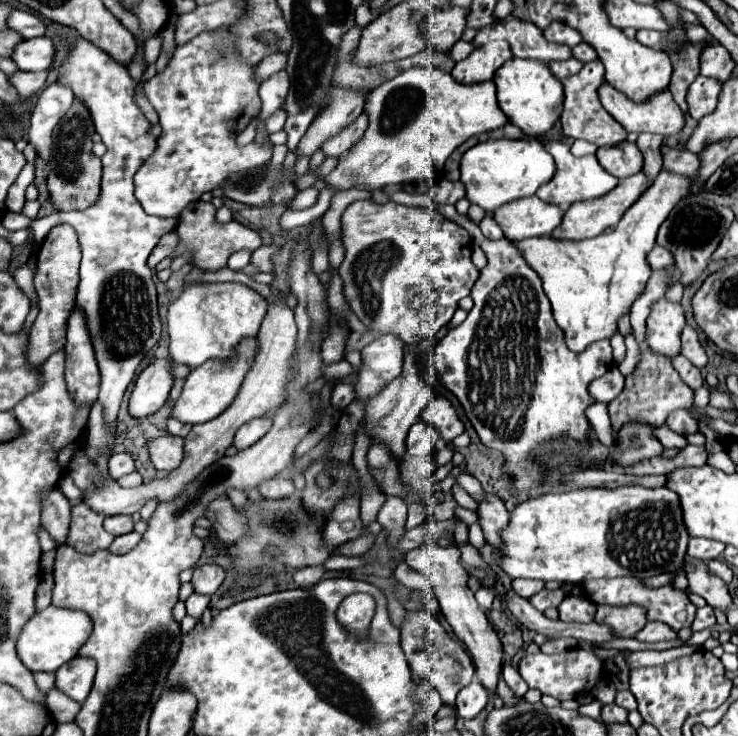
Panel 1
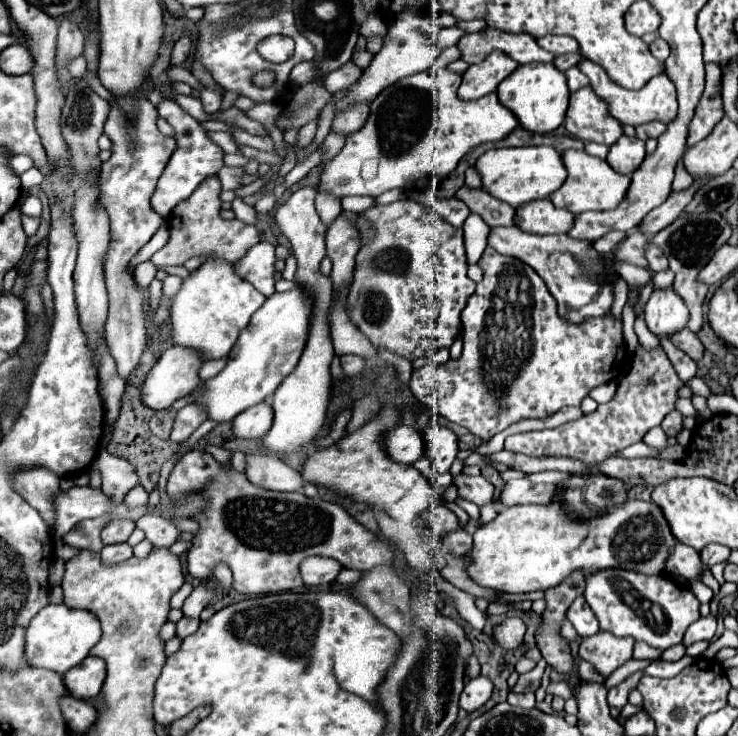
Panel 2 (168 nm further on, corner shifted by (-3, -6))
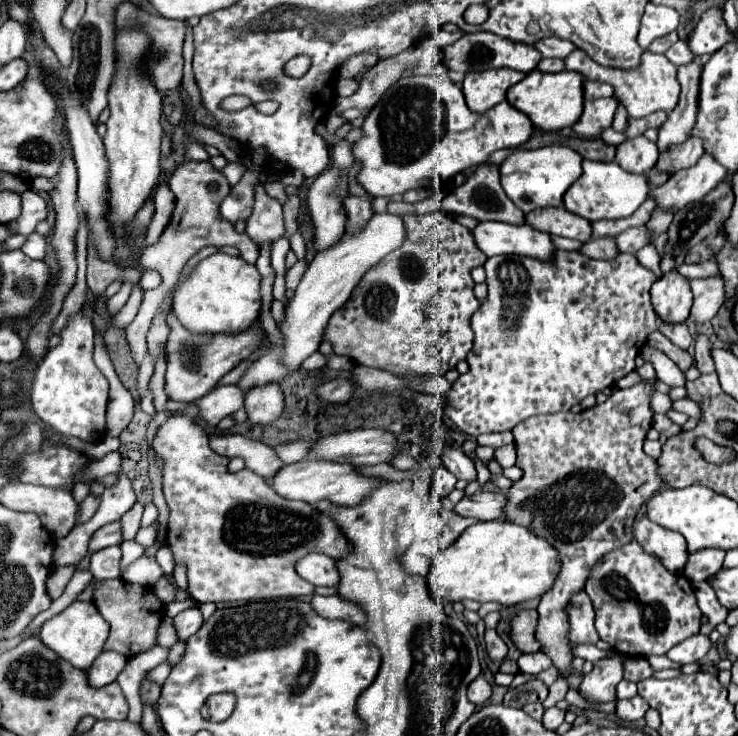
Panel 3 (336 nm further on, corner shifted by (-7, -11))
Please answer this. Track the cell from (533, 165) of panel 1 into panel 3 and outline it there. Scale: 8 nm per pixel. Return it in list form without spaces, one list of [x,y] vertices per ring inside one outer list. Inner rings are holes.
[[[543,146],[537,150],[519,150],[509,154],[499,166],[501,186],[511,202],[517,204],[525,214],[535,208],[563,206],[563,194],[581,176],[583,158],[567,146]]]

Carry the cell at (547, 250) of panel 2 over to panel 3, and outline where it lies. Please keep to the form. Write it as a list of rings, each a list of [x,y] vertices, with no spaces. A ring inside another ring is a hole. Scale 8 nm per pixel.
[[[481,222],[473,230],[477,248],[485,256],[495,254],[517,254],[551,262],[555,258],[555,244],[549,234],[539,232],[527,224],[513,226],[503,222]]]

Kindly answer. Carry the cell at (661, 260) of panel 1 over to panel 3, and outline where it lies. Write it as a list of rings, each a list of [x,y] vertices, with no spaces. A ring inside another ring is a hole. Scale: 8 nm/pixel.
[[[591,240],[583,244],[581,254],[591,258],[601,258],[601,260],[613,260],[619,254],[619,250],[613,240]]]

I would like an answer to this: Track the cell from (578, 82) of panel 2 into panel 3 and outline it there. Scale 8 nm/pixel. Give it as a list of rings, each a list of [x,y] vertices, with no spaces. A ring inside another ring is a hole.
[[[585,80],[583,82],[583,96],[585,100],[591,100],[591,98],[603,98],[603,96],[613,96],[613,88],[605,82],[591,82],[591,80]]]

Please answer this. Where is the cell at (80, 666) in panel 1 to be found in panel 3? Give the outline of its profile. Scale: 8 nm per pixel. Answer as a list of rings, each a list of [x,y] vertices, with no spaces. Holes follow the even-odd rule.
[[[103,652],[97,656],[93,666],[87,670],[87,680],[91,688],[103,688],[117,680],[119,672],[125,668],[127,658],[117,652]]]

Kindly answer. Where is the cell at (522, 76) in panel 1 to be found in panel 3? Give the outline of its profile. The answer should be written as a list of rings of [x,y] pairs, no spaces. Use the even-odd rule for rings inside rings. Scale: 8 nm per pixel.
[[[533,70],[519,84],[515,84],[507,90],[507,102],[513,108],[527,114],[535,128],[541,128],[545,132],[559,132],[563,128],[573,126],[581,116],[581,110],[583,110],[583,76],[579,76],[571,70],[563,70],[557,74]]]

